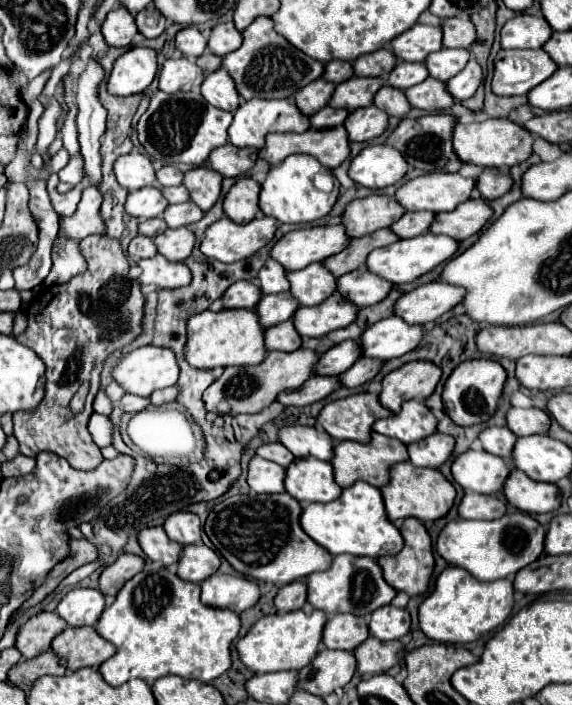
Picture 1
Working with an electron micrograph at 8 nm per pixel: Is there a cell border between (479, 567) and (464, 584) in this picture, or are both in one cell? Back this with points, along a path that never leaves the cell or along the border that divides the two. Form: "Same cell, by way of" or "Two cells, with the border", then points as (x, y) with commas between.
Two cells, with the border (449, 565), (464, 568), (471, 576), (474, 576), (481, 582), (513, 578)

